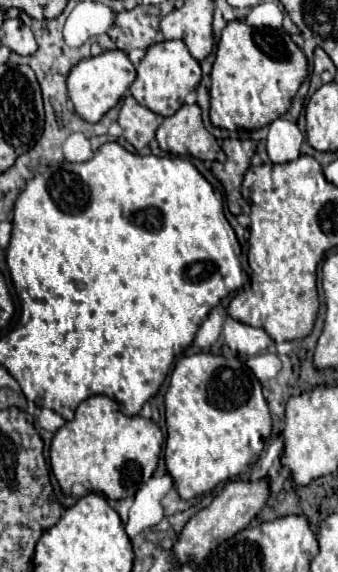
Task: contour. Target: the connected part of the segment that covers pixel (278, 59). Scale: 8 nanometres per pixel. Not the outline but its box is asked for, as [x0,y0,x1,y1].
[211,20,306,131]

